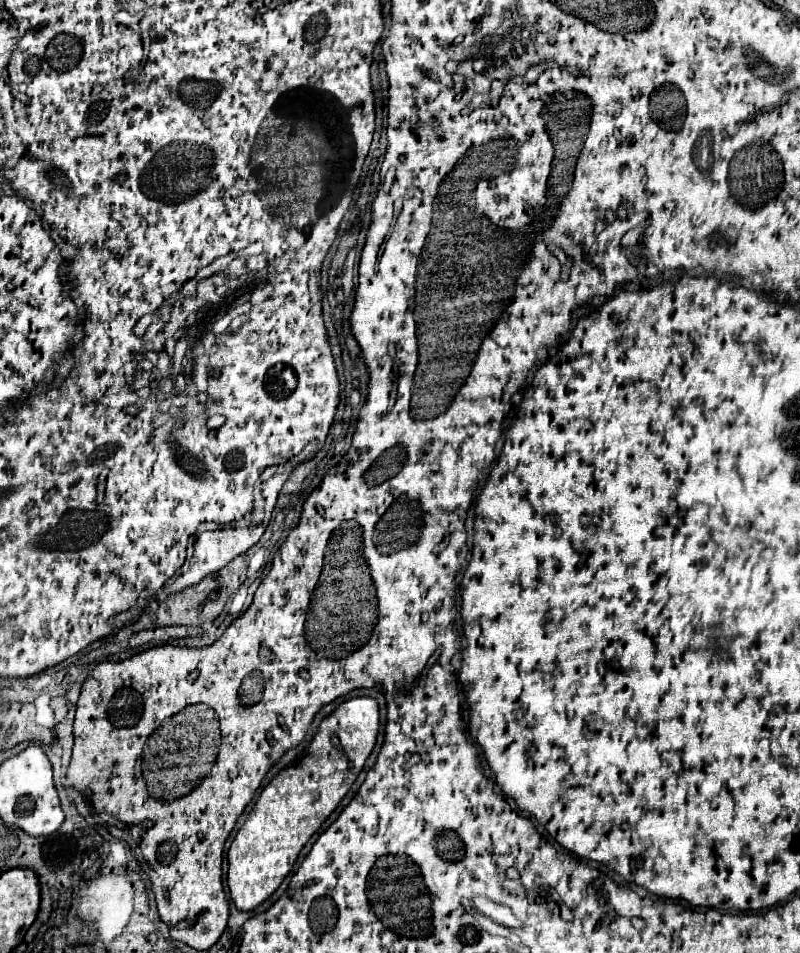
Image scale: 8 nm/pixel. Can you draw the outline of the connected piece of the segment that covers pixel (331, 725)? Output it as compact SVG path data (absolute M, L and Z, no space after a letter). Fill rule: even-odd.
M357 697L341 703L319 723L309 747L305 749L305 757L299 763L281 769L261 791L247 821L229 847L227 881L231 899L241 911L255 909L283 883L303 845L335 811L361 773L375 747L377 731L379 709L375 699Z

